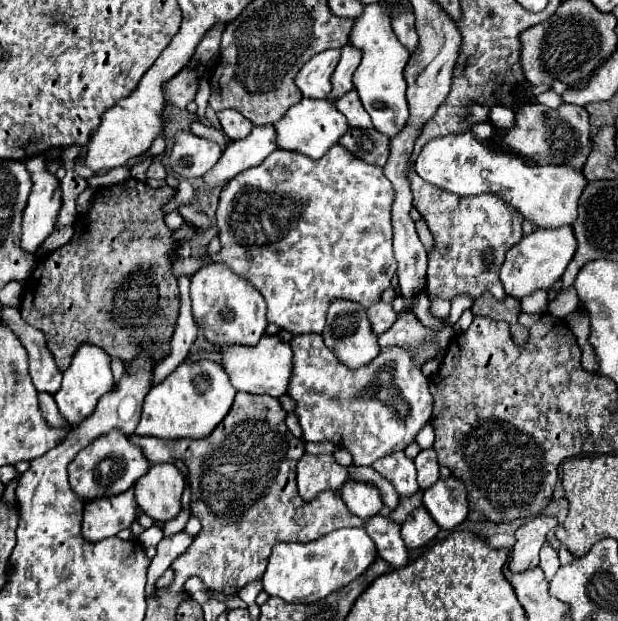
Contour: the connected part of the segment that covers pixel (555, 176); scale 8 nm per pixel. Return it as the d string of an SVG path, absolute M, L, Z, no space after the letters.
M470 130L446 134L424 144L416 160L416 172L426 182L458 196L476 196L482 192L498 194L538 228L560 228L572 224L578 216L578 200L584 190L582 170L562 164L528 166L522 158L514 158L512 152L502 152L498 146L480 142Z

